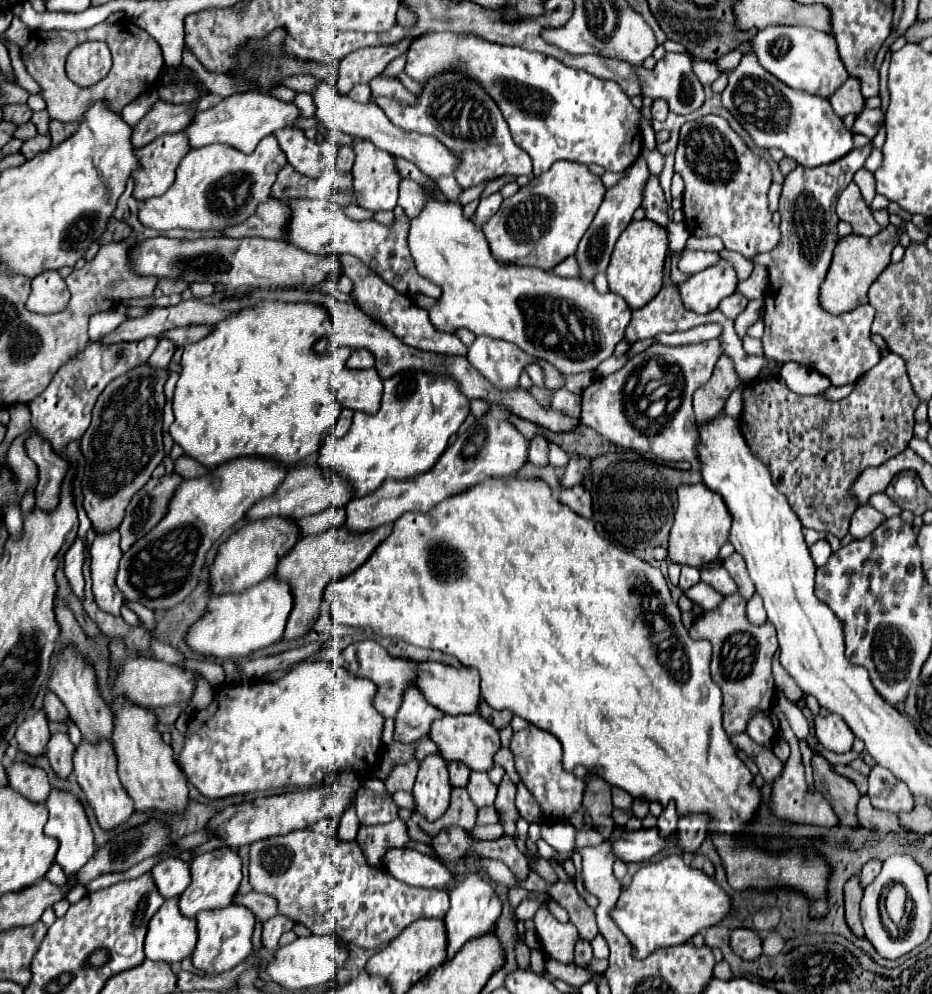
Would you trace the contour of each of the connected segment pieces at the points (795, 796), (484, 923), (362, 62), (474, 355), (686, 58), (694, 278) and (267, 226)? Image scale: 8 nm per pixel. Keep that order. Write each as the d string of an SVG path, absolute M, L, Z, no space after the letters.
M772 712L772 722L776 724L776 730L780 730L780 734L788 740L790 750L792 750L790 758L786 760L786 768L784 768L782 776L774 782L774 788L772 788L772 796L770 796L772 814L776 818L784 818L784 820L790 820L790 822L800 822L800 824L814 824L814 826L838 824L838 818L836 818L832 806L828 804L828 800L820 792L810 790L804 782L804 766L802 766L802 758L800 758L800 750L798 750L798 738L790 730L786 718L778 712Z
M470 874L464 882L456 884L450 890L450 910L444 916L444 926L446 926L446 936L448 936L446 960L452 960L454 954L464 946L464 942L492 932L500 916L500 910L502 910L502 904L498 896L494 894L492 886L486 880L482 880L478 874Z
M410 38L390 46L360 48L356 52L350 52L340 60L338 82L336 82L338 92L346 96L356 84L368 84L386 68L390 60L394 60L396 56L402 56L408 50L408 46L410 46Z
M476 336L466 356L468 362L500 392L516 390L520 372L534 362L534 358L516 348L516 344L488 336Z
M666 52L664 58L658 60L652 70L648 70L644 66L632 66L632 70L634 70L634 74L640 82L640 94L642 96L648 96L652 100L662 98L662 100L668 102L672 112L690 114L698 106L702 106L702 102L704 102L704 90L702 90L702 84L692 70L692 64L694 64L694 56L688 54L688 52L678 52L678 54Z
M722 260L722 264L710 266L698 274L692 274L686 282L680 282L678 292L684 308L696 314L708 314L720 304L722 298L734 294L736 284L738 278L732 262Z
M268 200L260 204L256 214L252 214L246 222L228 226L222 230L224 236L244 238L244 236L260 236L260 238L282 238L282 224L288 222L288 208L280 204L280 200Z

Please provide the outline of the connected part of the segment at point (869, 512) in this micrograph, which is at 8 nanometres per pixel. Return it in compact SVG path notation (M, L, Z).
M868 504L858 506L850 520L850 534L854 538L864 538L864 536L872 534L884 522L886 522L886 516L882 512L878 512L876 508L872 508Z

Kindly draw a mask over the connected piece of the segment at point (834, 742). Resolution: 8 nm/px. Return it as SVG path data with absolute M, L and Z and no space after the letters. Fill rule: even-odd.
M820 714L814 715L814 724L816 724L816 736L826 750L832 750L832 752L838 752L838 754L852 750L854 734L844 724L844 720L840 720L840 716L828 714L824 718Z

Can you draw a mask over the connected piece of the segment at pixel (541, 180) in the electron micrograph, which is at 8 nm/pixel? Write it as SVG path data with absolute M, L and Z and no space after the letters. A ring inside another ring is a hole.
M558 160L542 176L534 176L514 196L506 198L500 212L484 226L492 256L504 264L536 266L552 270L560 260L572 256L576 246L598 212L606 194L602 178L592 174L586 164Z

